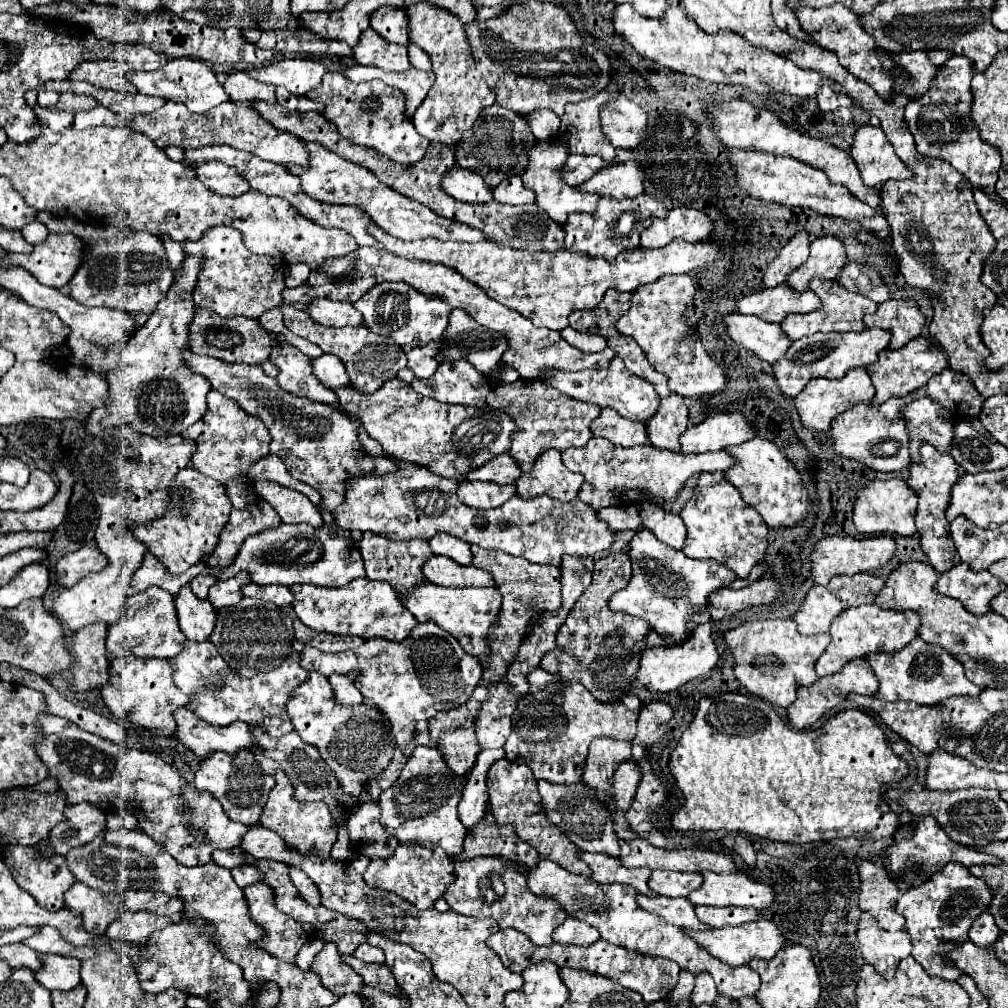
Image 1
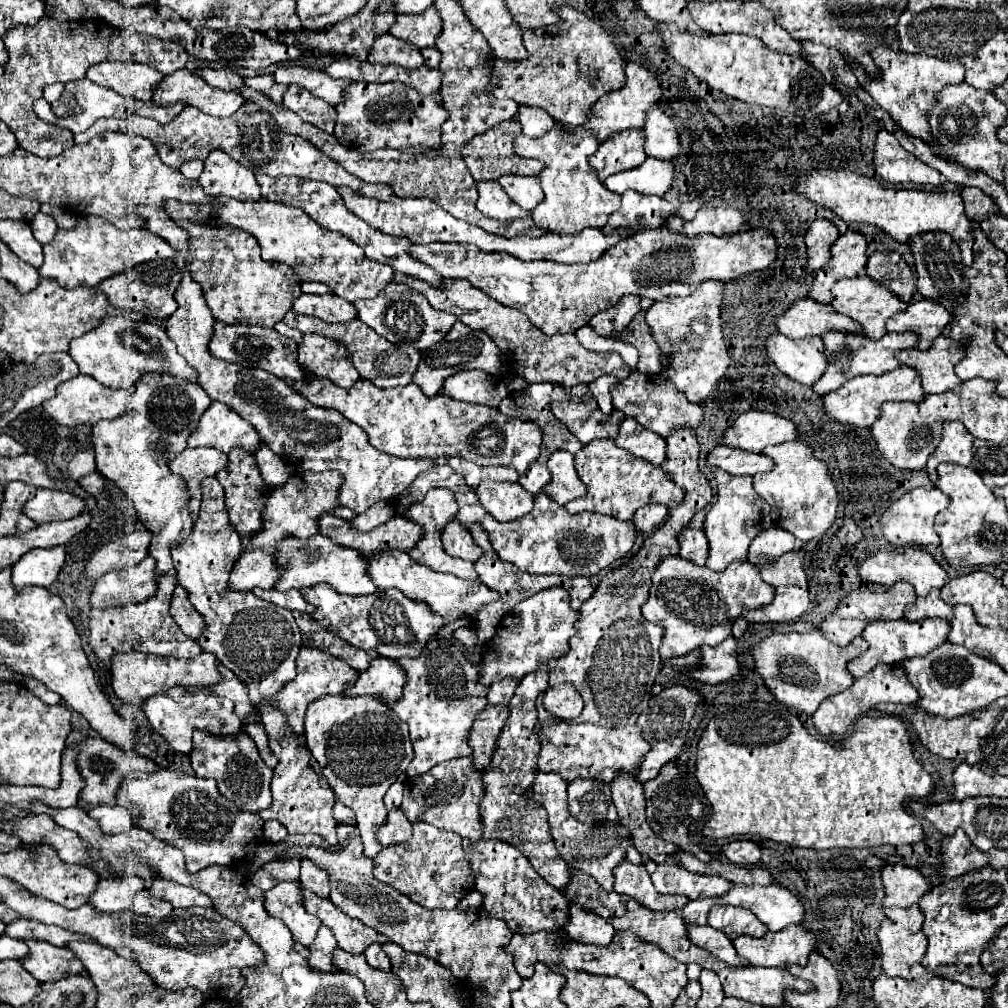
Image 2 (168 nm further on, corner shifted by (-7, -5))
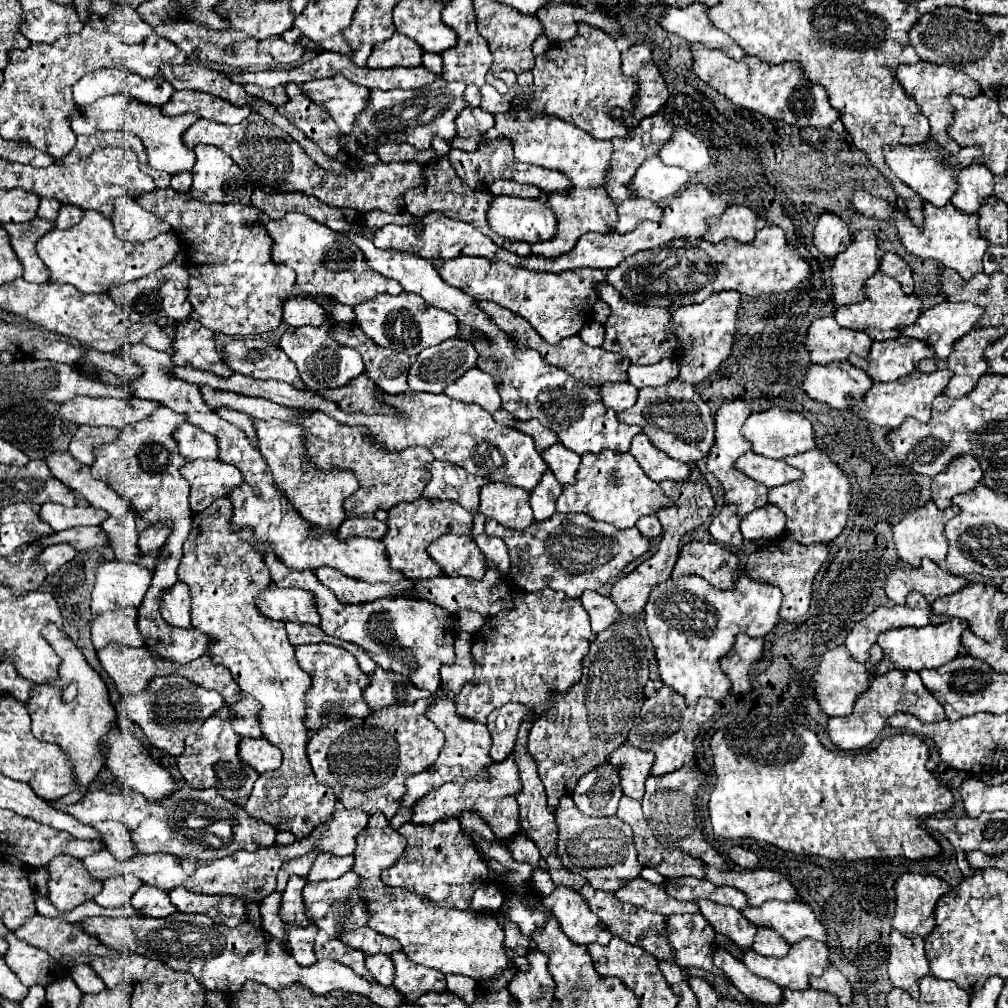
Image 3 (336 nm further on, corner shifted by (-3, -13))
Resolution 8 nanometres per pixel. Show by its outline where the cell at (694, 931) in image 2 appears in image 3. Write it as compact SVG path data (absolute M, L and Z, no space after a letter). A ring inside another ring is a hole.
M718 948L714 954L714 964L726 972L726 976L732 980L732 984L754 1004L758 1006L774 1006L782 1002L782 988L774 982L754 976L740 960L736 960L730 952L724 948Z

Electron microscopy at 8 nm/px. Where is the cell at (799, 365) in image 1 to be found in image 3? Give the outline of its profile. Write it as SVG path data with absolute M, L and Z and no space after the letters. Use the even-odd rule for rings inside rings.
M894 338L886 342L874 342L868 358L850 356L850 364L866 370L874 382L894 382L916 370L916 364L924 358L932 358L934 348L918 338Z

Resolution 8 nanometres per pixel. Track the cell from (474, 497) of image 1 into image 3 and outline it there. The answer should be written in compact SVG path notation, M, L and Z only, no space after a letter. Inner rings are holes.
M488 482L480 488L480 512L512 530L526 530L534 522L530 494L502 482Z

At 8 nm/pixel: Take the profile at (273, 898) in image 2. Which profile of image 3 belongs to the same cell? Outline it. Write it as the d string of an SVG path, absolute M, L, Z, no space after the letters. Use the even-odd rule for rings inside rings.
M290 876L288 886L284 890L282 906L280 906L280 918L284 922L298 922L298 924L308 924L304 900L302 900L302 888L304 888L304 878L300 876Z

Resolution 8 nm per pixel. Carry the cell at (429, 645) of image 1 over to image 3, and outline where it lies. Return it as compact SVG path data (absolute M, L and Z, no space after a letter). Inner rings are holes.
M438 688L436 696L440 700L430 706L428 718L446 734L446 744L438 756L438 760L424 772L414 774L410 780L406 780L406 796L402 798L402 804L414 804L414 800L420 800L426 792L438 788L440 784L446 784L458 776L474 776L474 778L486 778L486 766L494 764L490 758L490 732L484 724L476 724L470 720L464 720L454 710L454 700L446 698L442 688Z

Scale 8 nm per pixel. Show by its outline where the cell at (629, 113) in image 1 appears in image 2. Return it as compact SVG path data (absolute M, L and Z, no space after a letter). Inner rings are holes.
M652 106L646 114L646 124L642 126L642 134L646 136L644 140L644 150L646 150L646 156L652 156L652 158L660 158L660 160L672 160L672 156L676 156L680 152L680 144L676 140L676 128L672 124L672 120L658 108L658 106Z

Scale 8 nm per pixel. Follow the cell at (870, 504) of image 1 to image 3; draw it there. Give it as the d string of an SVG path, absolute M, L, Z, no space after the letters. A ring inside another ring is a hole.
M928 502L926 506L914 510L912 514L908 514L900 524L894 526L894 542L896 542L896 550L900 554L900 558L904 562L908 562L910 566L920 566L922 558L930 558L936 564L940 564L946 558L948 552L948 540L942 532L942 526L946 526L946 522L950 518L954 518L958 514L958 506L950 506L948 510L938 510L934 502Z

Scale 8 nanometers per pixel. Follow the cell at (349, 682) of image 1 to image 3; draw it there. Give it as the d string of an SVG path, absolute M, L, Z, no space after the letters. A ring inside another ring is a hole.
M376 668L368 674L368 688L364 690L364 700L372 710L380 710L394 704L414 704L420 698L428 698L430 692L414 688L406 676L390 670Z

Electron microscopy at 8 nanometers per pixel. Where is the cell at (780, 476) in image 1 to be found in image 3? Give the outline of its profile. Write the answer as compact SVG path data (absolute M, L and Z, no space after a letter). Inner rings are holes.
M810 450L804 454L796 454L786 458L786 462L804 472L802 480L770 488L768 502L776 504L786 514L786 532L792 540L800 544L812 542L832 542L848 522L848 510L852 500L852 486L848 476L834 464L824 450Z

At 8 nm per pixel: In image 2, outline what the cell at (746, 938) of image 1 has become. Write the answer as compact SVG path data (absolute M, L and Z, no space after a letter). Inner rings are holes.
M786 926L778 932L768 932L762 938L738 936L732 940L738 956L752 966L804 966L810 952L814 952L816 938L804 926Z

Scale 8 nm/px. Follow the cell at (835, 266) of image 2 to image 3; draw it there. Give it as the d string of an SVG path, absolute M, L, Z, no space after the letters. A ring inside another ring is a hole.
M872 230L854 234L854 242L836 256L832 266L834 292L832 300L838 306L862 302L866 298L864 286L880 268L878 236Z

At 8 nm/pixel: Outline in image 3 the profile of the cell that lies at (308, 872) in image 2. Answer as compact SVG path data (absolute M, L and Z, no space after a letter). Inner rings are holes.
M320 852L318 858L312 864L312 870L308 874L306 880L318 882L318 880L336 880L338 876L342 876L350 866L354 864L354 856L330 856Z

